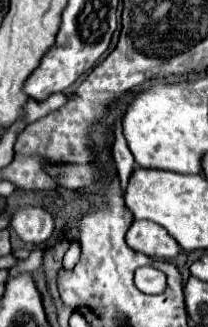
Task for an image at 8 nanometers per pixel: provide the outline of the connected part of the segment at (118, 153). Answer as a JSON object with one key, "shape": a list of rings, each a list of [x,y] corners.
{"shape":[[[117,120],[115,130],[115,143],[112,148],[113,158],[115,160],[118,176],[121,184],[122,195],[125,196],[129,178],[133,172],[135,163],[134,157],[130,152],[122,131],[121,120]]]}

